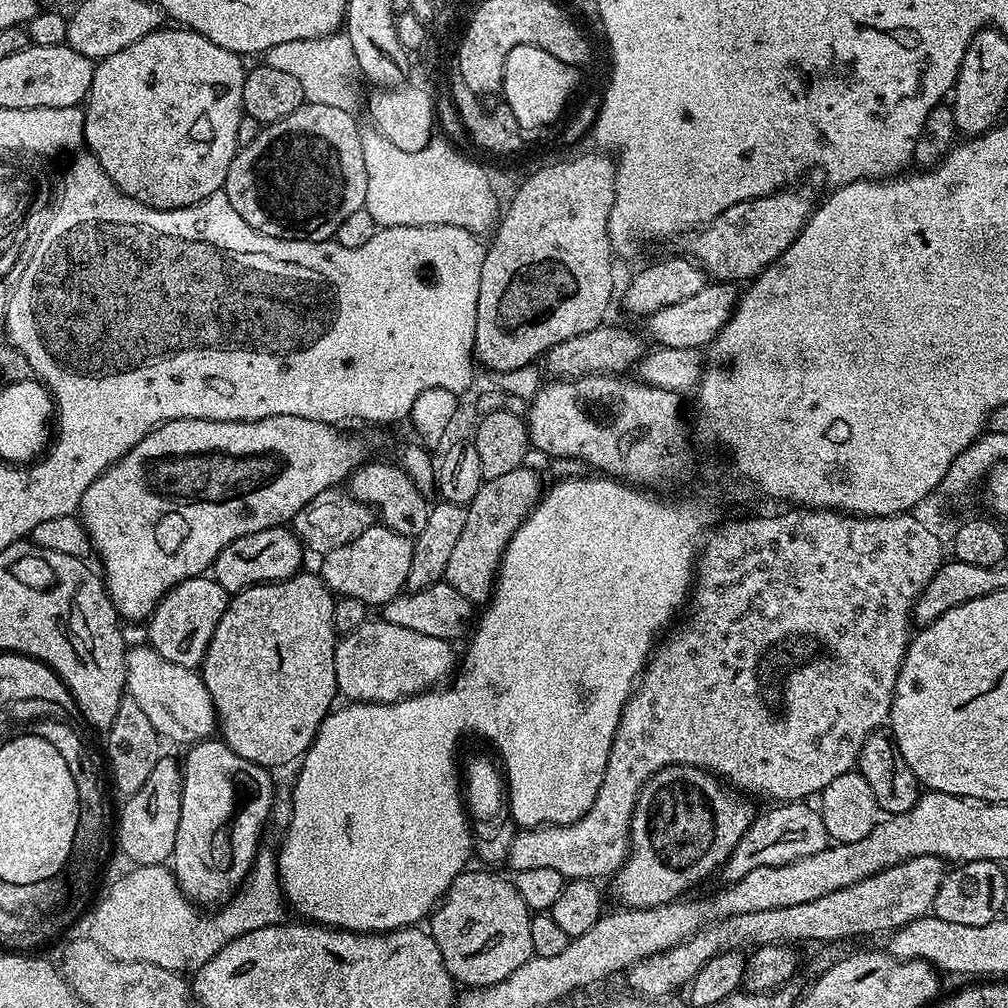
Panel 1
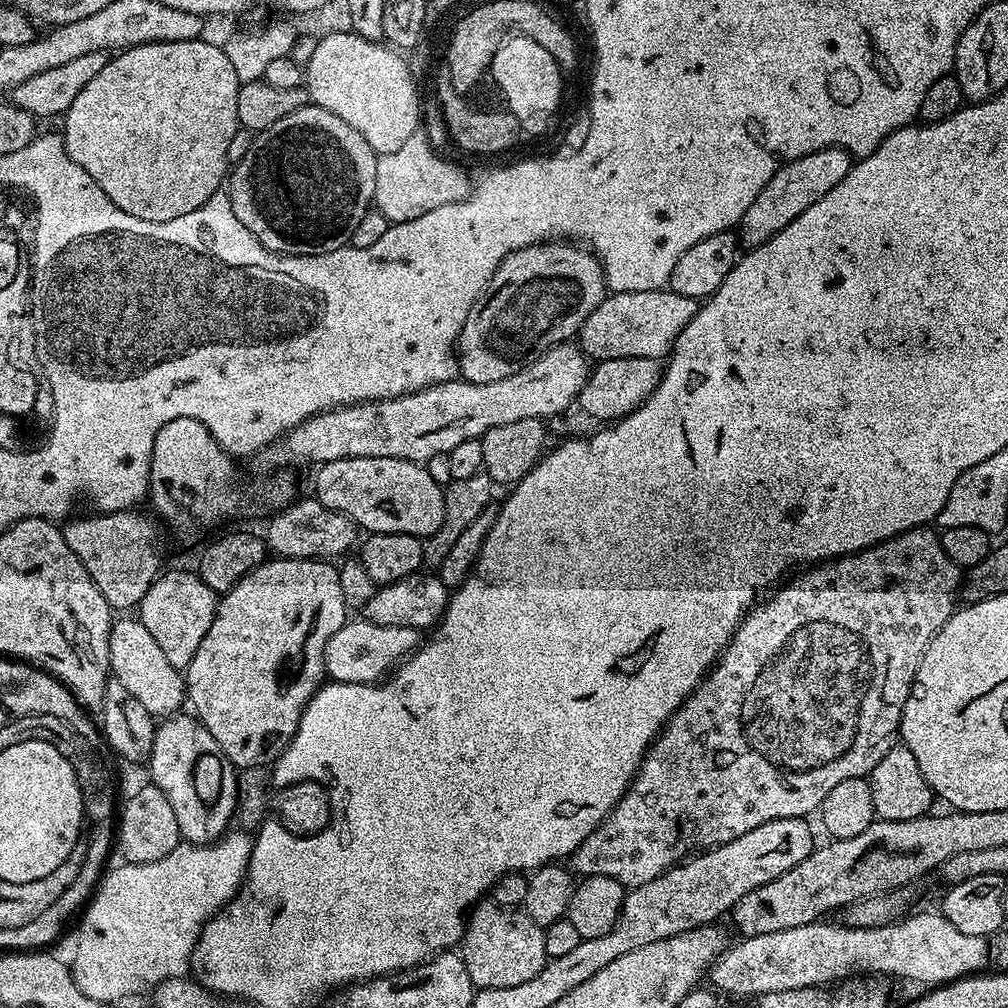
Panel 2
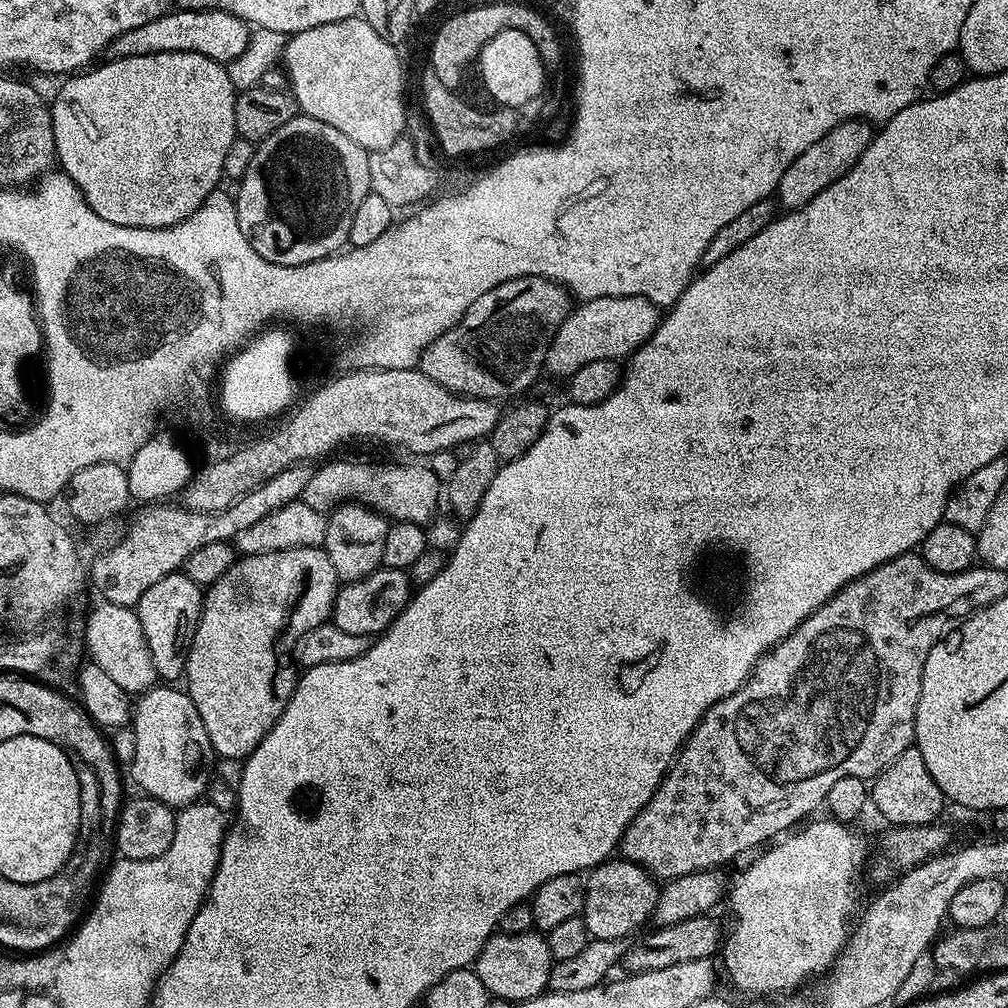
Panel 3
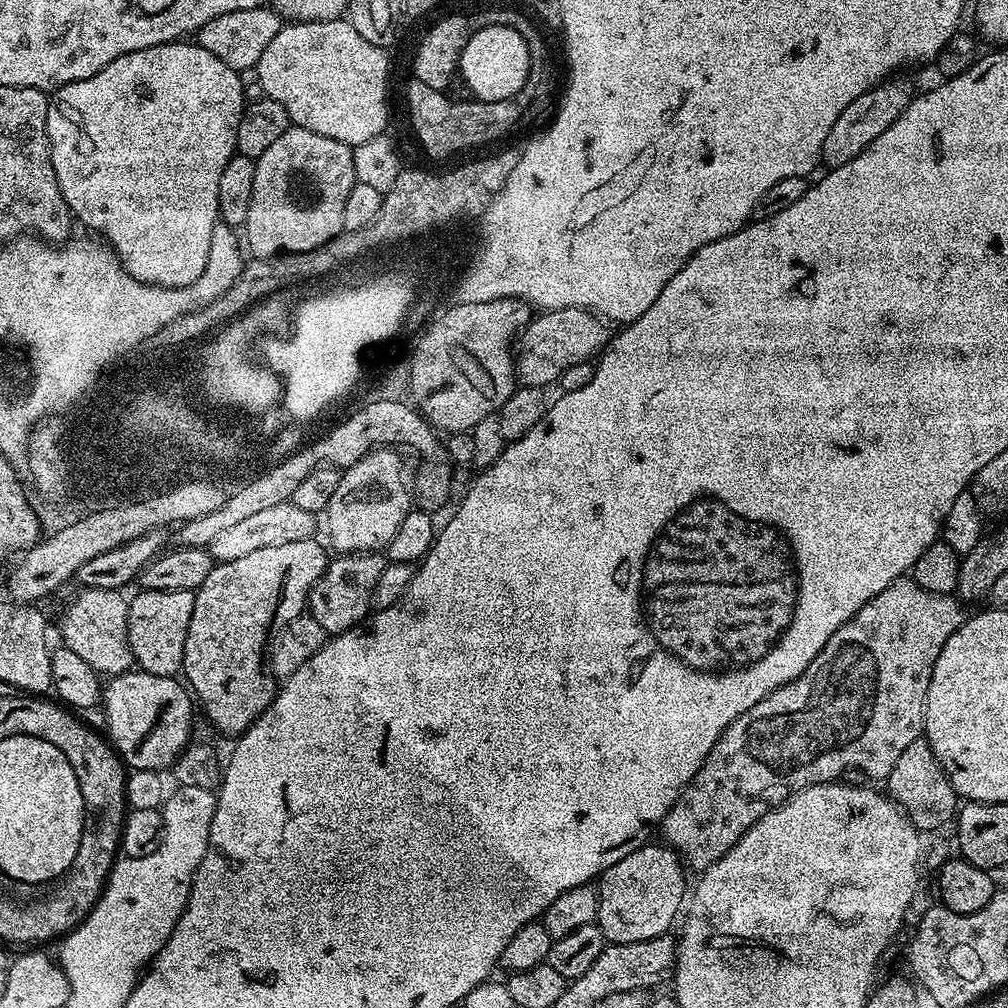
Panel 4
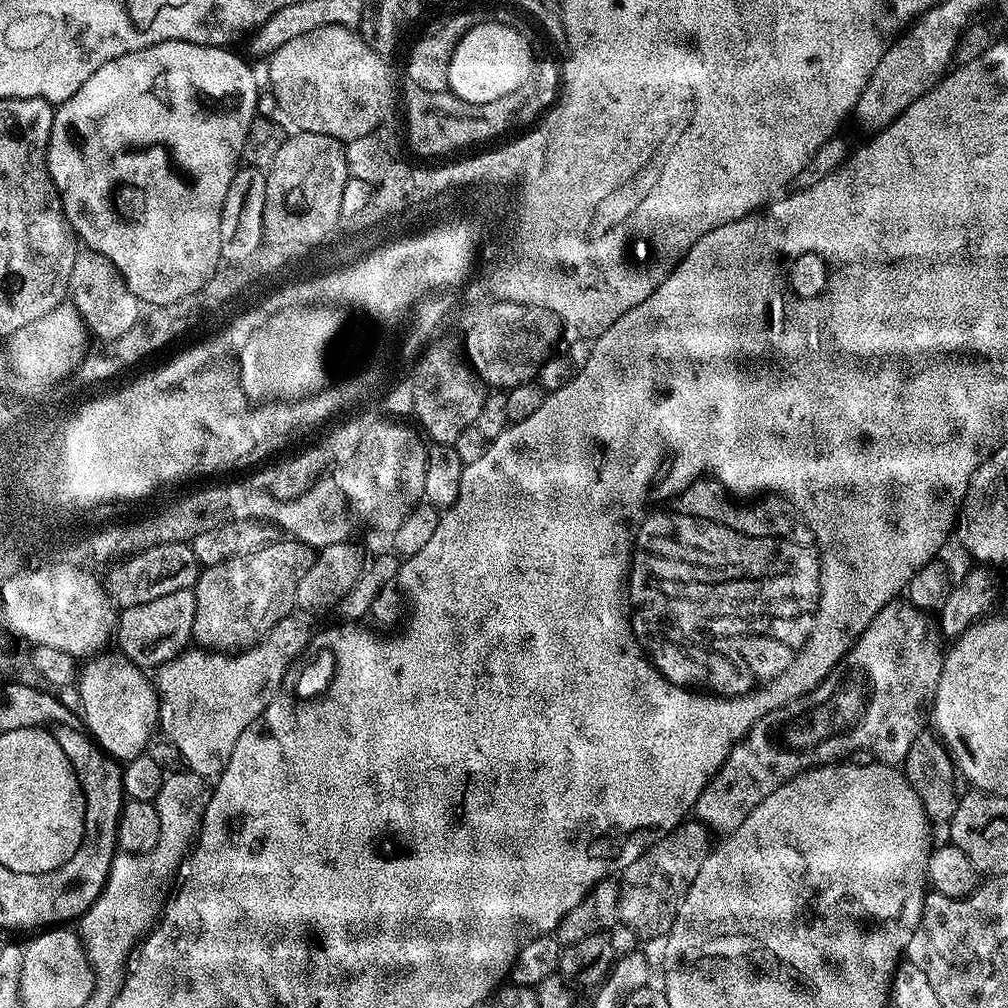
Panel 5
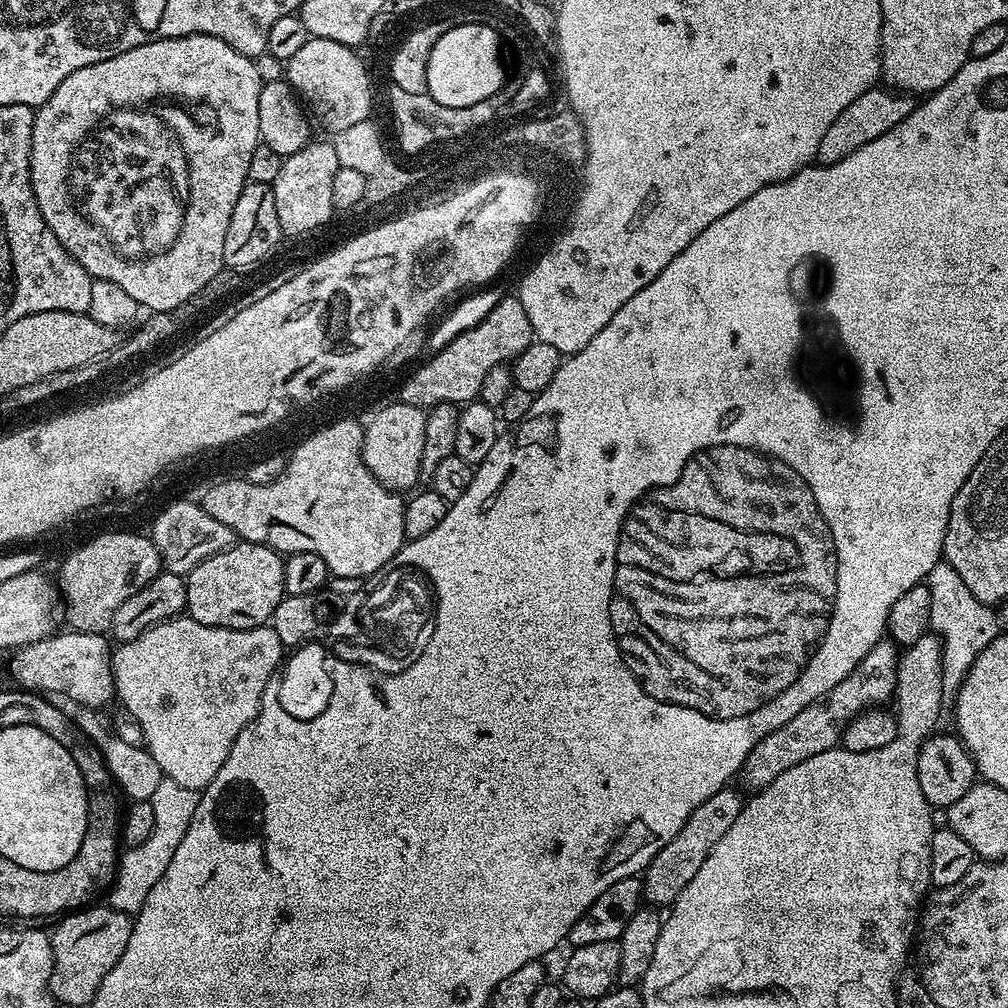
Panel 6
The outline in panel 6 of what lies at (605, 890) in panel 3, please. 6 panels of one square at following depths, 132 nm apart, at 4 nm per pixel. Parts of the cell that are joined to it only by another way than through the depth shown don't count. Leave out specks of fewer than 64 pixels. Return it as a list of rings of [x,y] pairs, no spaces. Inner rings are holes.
[[[729,786],[718,790],[718,794],[714,794],[706,802],[702,802],[702,806],[698,806],[698,810],[694,810],[694,814],[690,814],[690,818],[682,826],[682,830],[678,830],[675,838],[666,846],[662,846],[662,850],[658,850],[658,854],[654,854],[654,858],[642,873],[642,896],[649,905],[672,905],[678,898],[678,894],[682,894],[682,890],[686,890],[690,878],[694,878],[694,874],[698,874],[702,862],[706,862],[706,854],[710,854],[710,850],[714,850],[718,838],[722,838],[722,834],[726,834],[726,830],[730,830],[730,826],[734,826],[734,818],[738,818],[738,814],[745,805],[745,801],[740,800],[739,794],[734,789],[735,787]]]

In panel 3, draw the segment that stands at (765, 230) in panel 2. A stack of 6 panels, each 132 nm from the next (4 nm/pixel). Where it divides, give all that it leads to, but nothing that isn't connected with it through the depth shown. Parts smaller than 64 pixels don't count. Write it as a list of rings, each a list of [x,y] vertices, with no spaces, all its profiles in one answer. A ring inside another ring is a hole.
[[[862,119],[841,120],[838,126],[834,126],[834,130],[830,130],[830,134],[822,134],[822,138],[818,138],[818,142],[810,146],[810,150],[802,150],[802,154],[798,154],[798,158],[794,158],[790,166],[786,166],[774,193],[779,207],[791,210],[806,206],[806,202],[810,202],[814,194],[822,194],[822,190],[826,190],[830,182],[838,182],[838,178],[842,178],[842,174],[849,172],[854,162],[858,162],[866,146],[870,146],[873,135],[873,125]]]

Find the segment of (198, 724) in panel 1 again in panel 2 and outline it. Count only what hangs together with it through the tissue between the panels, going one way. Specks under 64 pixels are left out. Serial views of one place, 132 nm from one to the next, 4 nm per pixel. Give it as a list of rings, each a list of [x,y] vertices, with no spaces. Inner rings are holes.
[[[139,618],[117,619],[113,623],[110,630],[110,662],[111,675],[122,682],[122,686],[126,686],[126,690],[130,690],[130,694],[134,694],[134,698],[146,706],[146,710],[150,710],[153,718],[167,718],[179,713],[183,709],[180,707],[185,707],[186,685],[181,669],[166,662],[158,642],[154,642],[150,630],[142,626]]]

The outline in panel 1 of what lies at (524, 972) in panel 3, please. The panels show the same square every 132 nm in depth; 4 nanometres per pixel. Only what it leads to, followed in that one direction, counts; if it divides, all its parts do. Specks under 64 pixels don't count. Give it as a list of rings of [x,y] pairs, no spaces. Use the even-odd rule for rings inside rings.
[[[465,870],[448,887],[448,893],[436,905],[430,917],[430,931],[438,950],[442,950],[442,962],[446,962],[446,970],[452,975],[457,985],[468,988],[488,988],[491,984],[502,982],[518,970],[526,961],[531,960],[534,953],[530,942],[530,909],[522,902],[522,894],[518,894],[515,883],[511,879],[503,880],[495,876],[495,871]]]

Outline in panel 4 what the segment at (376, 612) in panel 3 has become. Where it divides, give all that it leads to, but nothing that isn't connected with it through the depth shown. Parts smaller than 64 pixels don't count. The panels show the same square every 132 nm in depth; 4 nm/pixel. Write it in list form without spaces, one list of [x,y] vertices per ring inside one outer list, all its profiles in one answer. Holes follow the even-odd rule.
[[[350,552],[329,559],[322,578],[318,578],[318,582],[314,582],[308,595],[307,615],[312,616],[314,622],[318,622],[318,626],[322,626],[322,630],[328,632],[329,637],[340,636],[346,630],[355,628],[369,615],[372,608],[372,591],[378,578],[382,576],[385,563],[385,557],[380,552]]]

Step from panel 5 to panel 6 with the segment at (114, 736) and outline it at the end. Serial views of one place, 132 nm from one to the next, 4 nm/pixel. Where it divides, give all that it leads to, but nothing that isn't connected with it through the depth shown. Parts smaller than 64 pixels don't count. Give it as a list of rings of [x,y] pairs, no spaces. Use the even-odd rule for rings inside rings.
[[[57,631],[55,634],[47,636],[45,640],[25,644],[23,648],[15,649],[11,653],[13,678],[20,680],[19,687],[21,689],[43,690],[45,693],[63,690],[66,694],[70,694],[70,698],[74,698],[74,702],[82,702],[97,710],[103,709],[103,704],[113,703],[116,695],[116,679],[112,677],[113,649],[108,648],[109,641],[98,632],[63,631]]]

